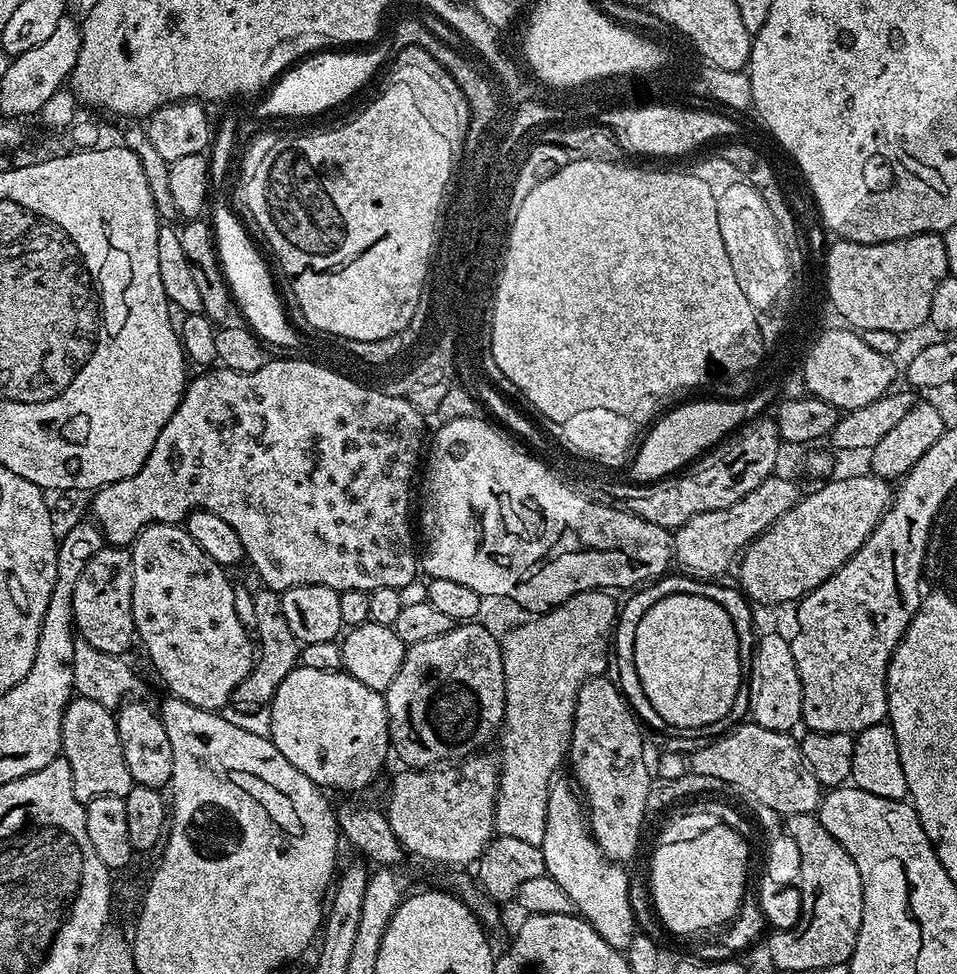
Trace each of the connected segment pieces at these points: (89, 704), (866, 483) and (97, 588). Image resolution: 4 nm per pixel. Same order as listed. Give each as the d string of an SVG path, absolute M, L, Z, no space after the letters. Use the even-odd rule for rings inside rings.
M76 696L66 706L62 718L61 753L70 762L70 778L74 778L74 794L85 802L103 796L128 796L133 783L130 770L126 770L126 758L122 758L122 742L118 738L118 726L113 709L102 706L85 696Z
M848 476L845 480L829 479L821 488L805 495L782 518L778 518L760 536L744 549L738 560L740 581L738 587L749 601L760 604L788 604L799 601L806 592L812 592L826 582L863 544L878 526L894 495L889 481L880 476Z
M105 546L82 570L78 586L74 586L72 603L72 623L79 639L90 642L94 650L111 656L123 657L124 651L134 644L132 626L132 591L134 590L134 570L132 554L124 546Z

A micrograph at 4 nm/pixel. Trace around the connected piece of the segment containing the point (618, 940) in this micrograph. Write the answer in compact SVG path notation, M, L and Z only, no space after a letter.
M553 779L546 802L546 838L542 838L540 843L544 871L550 878L554 878L554 882L558 882L558 886L562 886L562 890L566 890L566 894L570 894L570 902L574 902L576 912L599 936L606 938L610 946L625 950L638 933L636 916L632 913L632 896L628 893L628 876L620 869L623 867L617 861L608 859L596 844L596 839L588 827L586 812L577 789L567 779L566 781L560 779Z

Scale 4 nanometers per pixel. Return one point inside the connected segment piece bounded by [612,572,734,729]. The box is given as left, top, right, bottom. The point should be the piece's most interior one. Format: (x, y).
(630, 614)

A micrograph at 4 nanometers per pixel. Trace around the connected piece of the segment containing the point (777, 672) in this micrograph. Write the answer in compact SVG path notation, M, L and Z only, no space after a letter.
M768 632L756 641L756 657L750 673L750 716L758 726L768 730L791 733L795 724L801 723L802 682L794 662L789 637Z

